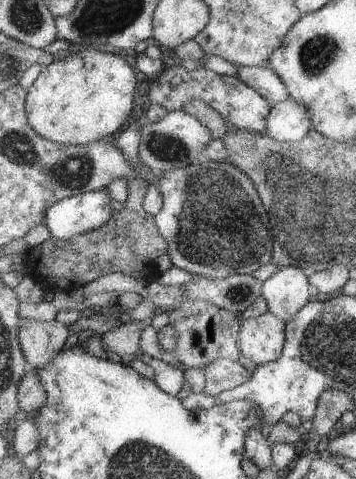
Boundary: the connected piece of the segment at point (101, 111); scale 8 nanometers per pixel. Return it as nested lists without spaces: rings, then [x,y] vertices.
[[[95,49],[86,50],[83,54],[70,52],[67,57],[41,69],[37,79],[28,88],[26,114],[30,126],[42,138],[68,146],[84,146],[90,142],[102,141],[124,128],[124,124],[128,124],[128,118],[132,116],[132,110],[136,106],[136,88],[136,70],[126,62],[126,58]]]

